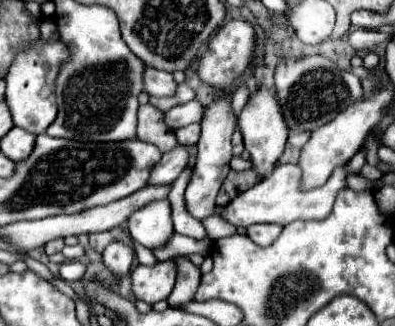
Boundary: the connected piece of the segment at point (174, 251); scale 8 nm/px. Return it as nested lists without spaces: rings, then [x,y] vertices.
[[[172,234],[170,240],[166,242],[166,246],[160,246],[156,250],[152,250],[156,260],[170,260],[174,256],[190,256],[194,252],[198,254],[208,254],[210,252],[210,240],[194,240],[182,234]]]

